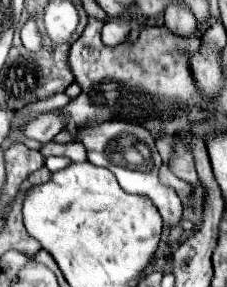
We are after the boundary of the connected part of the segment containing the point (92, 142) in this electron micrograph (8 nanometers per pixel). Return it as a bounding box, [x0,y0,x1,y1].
[73,121,183,227]

